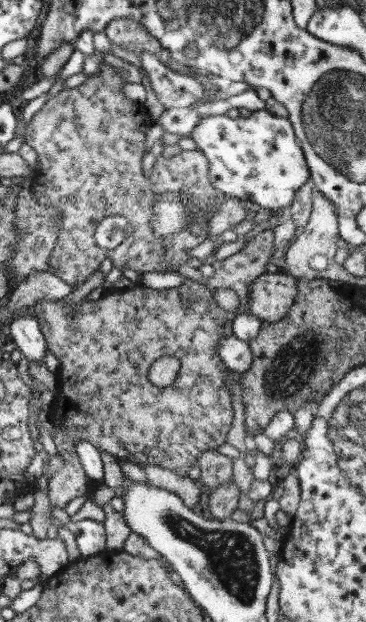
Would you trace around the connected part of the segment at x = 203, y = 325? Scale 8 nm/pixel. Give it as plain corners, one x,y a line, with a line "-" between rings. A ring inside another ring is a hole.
272,228
265,229
258,233
258,235
252,237
249,241
246,241
242,248
236,253
224,258
223,260
217,260
211,266
211,270
214,272
212,276
204,278
204,283
200,284
199,281
185,278
183,282
174,288
168,289
152,289
149,287
134,285
129,288
123,288
119,290
105,291
104,294
97,300
88,301
86,298
80,301
80,304
68,304
59,300
42,299
32,306
32,316
39,324
40,332
44,335
44,340
49,350
58,360
59,368
57,369
55,376
57,379
57,389
54,392
53,405
50,408
50,420
52,424
52,440
55,444
58,455
64,459
64,466
60,471
52,475
47,482
47,496
49,505
51,507
63,508
68,506
72,498
76,496
86,495
89,491
94,490
96,486
102,483
111,482
108,476
105,476
103,481
90,480
85,472
82,470
79,463
77,454
74,452
74,445
78,440
90,441
97,448
98,452
107,452
114,455
116,459
120,461
128,461
134,463
140,468
144,468
146,465
161,465
168,470
174,471
178,476
187,476
187,470
190,465
196,465
196,460
201,452
216,449
221,444
224,444
226,439
226,432
230,430
230,422
232,422
232,406
230,405
230,393
228,393
227,387
225,387
223,378
226,374
227,368
224,363
218,358
215,353
217,351
218,340
220,338
226,338
226,335
230,335
230,325
232,319
237,314
248,314
247,300
249,295
249,284
262,273
265,272
264,268
266,260
272,256
-
217,288
228,288
228,290
234,290
238,298
238,306
234,312
224,311
218,307
212,299
212,292
-
161,356
173,356
179,360
179,371
176,373
173,384
164,387
154,386
147,377
148,367
155,361
155,359
-
174,462
178,462
178,470
174,470

